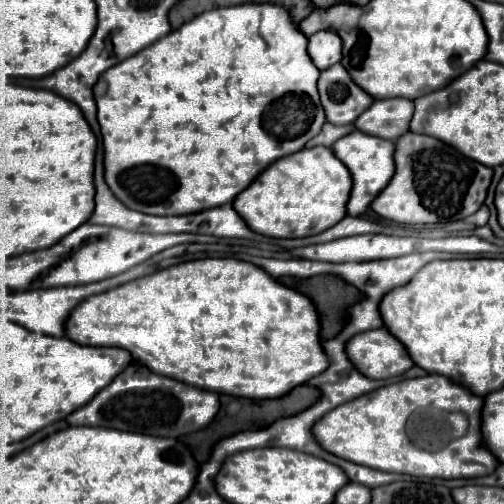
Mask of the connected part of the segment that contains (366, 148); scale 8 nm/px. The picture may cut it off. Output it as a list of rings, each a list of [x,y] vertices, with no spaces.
[[[353,130],[351,134],[339,138],[333,144],[333,152],[335,156],[347,166],[347,170],[351,172],[353,178],[353,188],[351,188],[351,198],[347,202],[347,214],[349,216],[361,216],[369,204],[373,202],[373,198],[389,184],[393,172],[395,172],[395,164],[393,164],[393,142],[391,140],[381,140],[363,132]]]

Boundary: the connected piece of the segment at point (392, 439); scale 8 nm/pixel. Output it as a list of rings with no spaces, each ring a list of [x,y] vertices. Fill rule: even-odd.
[[[429,374],[429,376],[421,376],[421,378],[413,378],[413,380],[401,380],[401,382],[393,382],[387,386],[381,386],[357,400],[351,400],[349,404],[341,404],[337,406],[333,412],[327,412],[325,418],[317,420],[317,424],[313,426],[313,436],[317,436],[317,444],[321,444],[321,448],[325,448],[331,454],[337,454],[339,458],[345,460],[353,460],[357,464],[365,464],[369,468],[377,468],[377,470],[385,470],[385,472],[397,472],[397,474],[406,474],[416,478],[477,478],[477,476],[487,476],[491,474],[499,462],[497,458],[483,446],[481,442],[481,406],[483,400],[475,394],[471,394],[467,388],[461,388],[457,384],[453,384],[449,378],[439,376],[439,374]],[[425,402],[433,404],[435,408],[441,410],[449,410],[449,412],[463,412],[467,414],[469,420],[469,428],[467,434],[463,438],[451,440],[443,450],[421,450],[417,446],[413,446],[407,438],[405,432],[405,422],[409,418],[409,406],[425,406]]]

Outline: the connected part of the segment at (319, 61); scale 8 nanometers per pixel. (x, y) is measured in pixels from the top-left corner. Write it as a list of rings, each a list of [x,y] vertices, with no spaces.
[[[331,30],[315,32],[309,36],[307,54],[319,70],[325,70],[341,60],[341,38]]]

